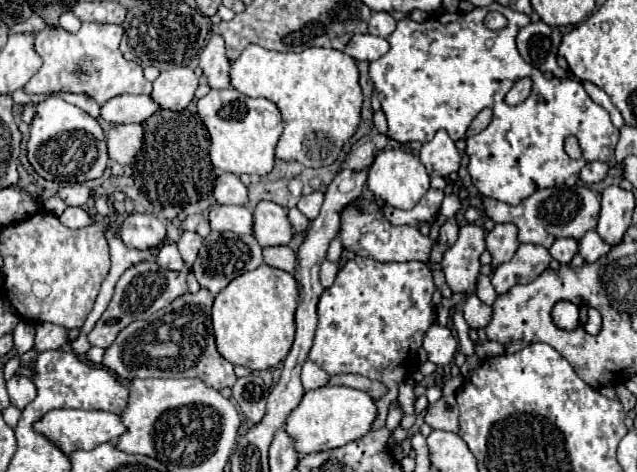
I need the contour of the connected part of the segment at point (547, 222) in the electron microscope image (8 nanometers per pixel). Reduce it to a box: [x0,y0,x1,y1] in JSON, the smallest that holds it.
[483,187,599,249]

